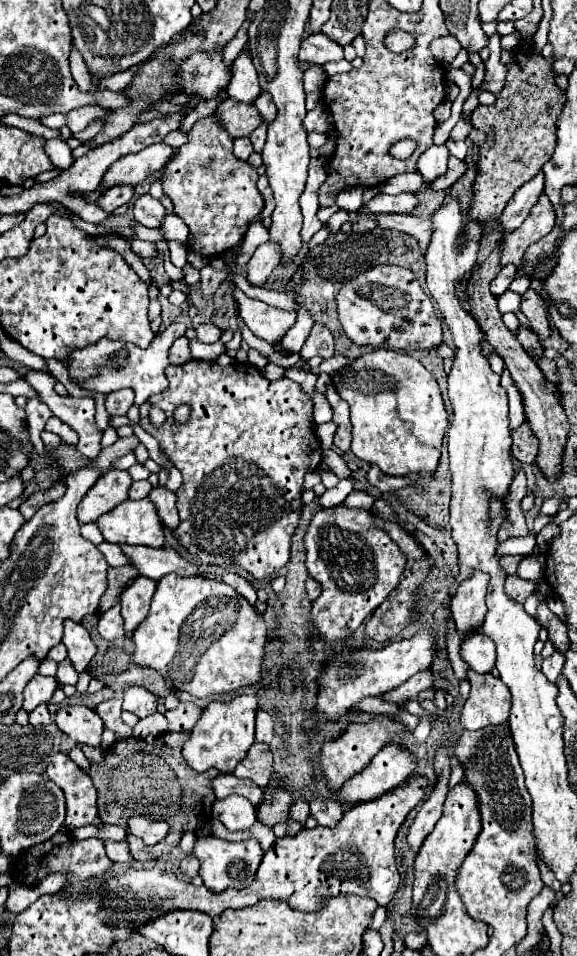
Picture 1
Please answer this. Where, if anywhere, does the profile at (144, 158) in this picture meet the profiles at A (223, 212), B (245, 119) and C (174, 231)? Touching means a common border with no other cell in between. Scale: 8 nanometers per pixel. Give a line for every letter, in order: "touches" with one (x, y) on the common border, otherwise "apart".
A: touches (171, 160)
B: apart
C: apart

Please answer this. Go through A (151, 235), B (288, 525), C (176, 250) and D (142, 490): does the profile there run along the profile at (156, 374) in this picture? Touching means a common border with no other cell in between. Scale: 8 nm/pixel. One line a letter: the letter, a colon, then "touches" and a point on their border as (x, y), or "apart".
A: apart
B: touches (161, 390)
C: apart
D: apart

